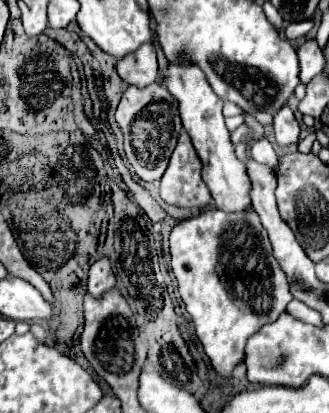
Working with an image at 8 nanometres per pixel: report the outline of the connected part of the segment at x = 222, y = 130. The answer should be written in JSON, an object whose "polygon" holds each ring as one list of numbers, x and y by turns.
{"polygon":[[168,60,168,68,164,70,164,86,180,104,184,130,190,134,194,150,198,152,204,164,202,178,206,186,210,188,216,206,224,212,246,212,250,206,248,174,246,174,244,164,236,158,230,132,224,124,222,100,212,92,208,80,204,80,204,72,200,72,196,64,182,64,176,60,174,62]]}

